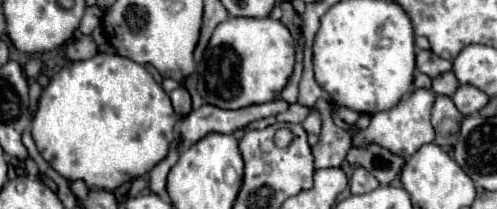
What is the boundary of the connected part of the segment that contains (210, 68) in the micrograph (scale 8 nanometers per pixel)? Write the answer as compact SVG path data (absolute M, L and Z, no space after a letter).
M228 17L204 51L198 91L202 99L220 109L242 109L274 101L294 71L294 39L290 31L270 17Z

